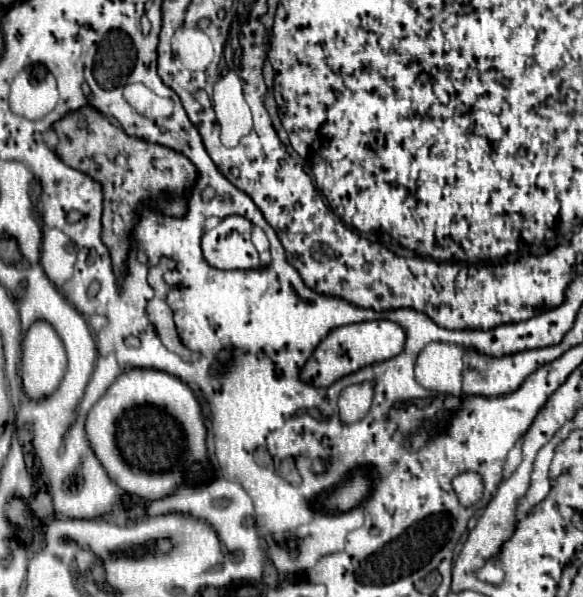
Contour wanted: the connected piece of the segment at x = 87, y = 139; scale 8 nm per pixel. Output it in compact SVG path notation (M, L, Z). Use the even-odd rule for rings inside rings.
M90 105L80 111L68 113L64 119L56 121L54 131L60 137L60 143L56 147L58 157L66 165L84 171L102 183L102 241L110 249L114 271L124 273L124 261L130 251L130 229L136 225L136 205L142 201L152 201L164 213L184 215L186 201L180 193L194 183L196 167L178 151L126 135L120 127L114 127L104 115L100 115ZM80 119L84 119L84 127L80 125ZM164 193L168 193L170 199L164 199Z

